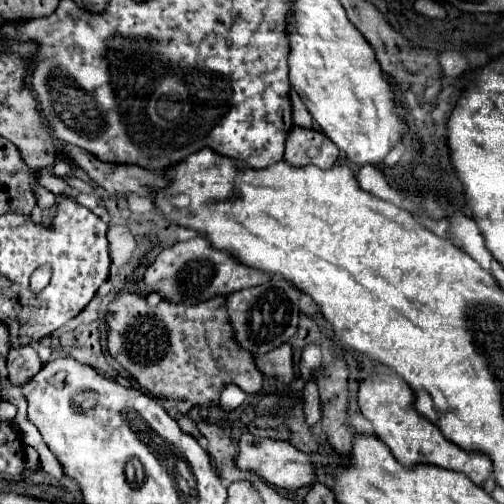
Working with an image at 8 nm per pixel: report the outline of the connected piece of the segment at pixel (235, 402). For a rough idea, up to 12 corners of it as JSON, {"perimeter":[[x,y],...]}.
{"perimeter":[[227,385],[219,407],[229,413],[245,401],[239,387]]}

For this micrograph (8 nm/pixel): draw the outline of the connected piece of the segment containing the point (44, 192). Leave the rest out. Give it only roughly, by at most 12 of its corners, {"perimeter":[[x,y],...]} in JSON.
{"perimeter":[[33,183],[33,193],[41,209],[55,205],[55,195],[49,189]]}

